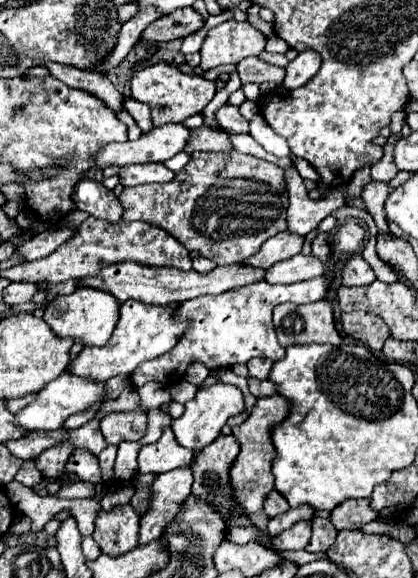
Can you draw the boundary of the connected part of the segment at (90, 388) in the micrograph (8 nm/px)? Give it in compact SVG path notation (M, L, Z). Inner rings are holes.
M66 371L60 377L56 377L56 381L50 381L42 391L38 391L34 403L16 413L16 423L28 431L58 429L70 415L82 413L96 403L102 405L104 401L106 401L106 381L88 381L84 377L74 377L72 373Z

